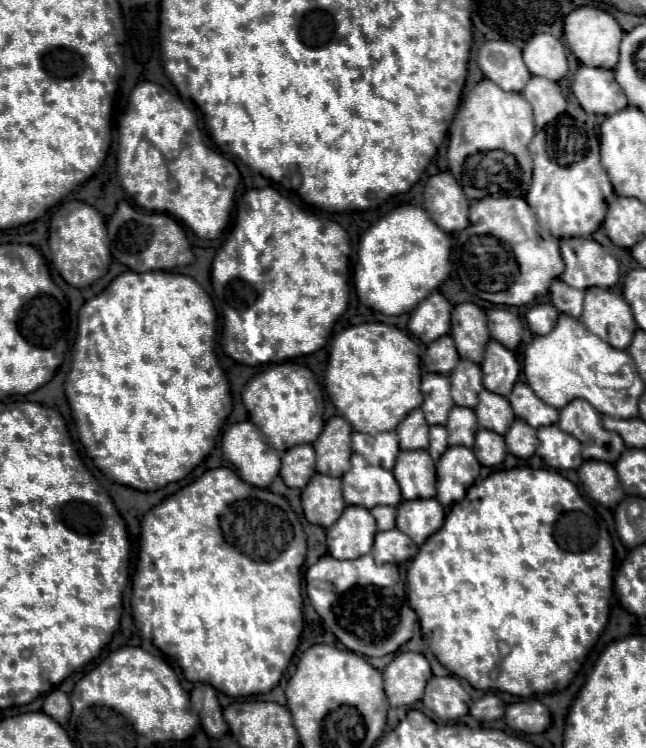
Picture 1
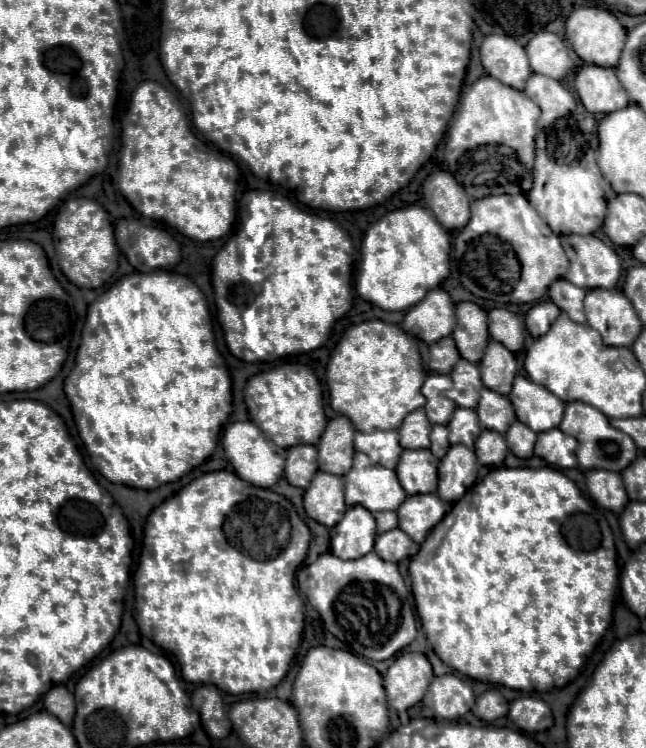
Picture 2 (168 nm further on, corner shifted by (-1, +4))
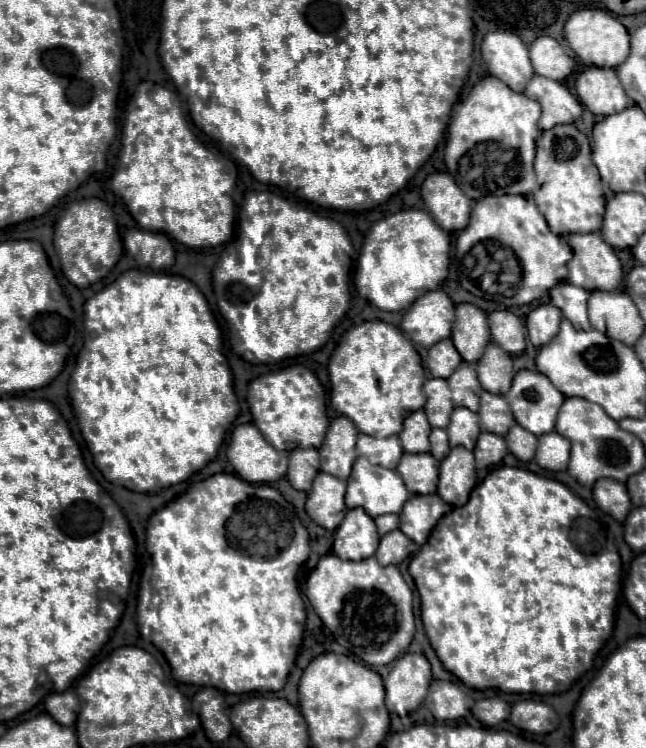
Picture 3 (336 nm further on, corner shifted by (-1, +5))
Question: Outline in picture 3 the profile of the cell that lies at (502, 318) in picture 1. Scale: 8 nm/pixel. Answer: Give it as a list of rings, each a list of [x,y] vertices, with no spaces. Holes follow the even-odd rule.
[[[496,310],[488,316],[488,324],[492,330],[492,342],[502,346],[508,354],[518,356],[526,348],[524,324],[518,316],[508,310]]]

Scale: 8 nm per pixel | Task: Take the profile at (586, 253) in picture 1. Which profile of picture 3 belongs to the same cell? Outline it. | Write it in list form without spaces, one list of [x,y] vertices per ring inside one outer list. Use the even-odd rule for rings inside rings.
[[[600,232],[592,234],[570,234],[568,244],[573,252],[572,260],[568,263],[567,281],[584,288],[584,290],[616,290],[622,280],[622,264],[614,254],[614,248],[606,244]]]

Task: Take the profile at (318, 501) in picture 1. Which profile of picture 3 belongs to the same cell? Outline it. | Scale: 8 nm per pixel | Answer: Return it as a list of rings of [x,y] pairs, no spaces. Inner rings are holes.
[[[318,472],[314,486],[308,494],[306,512],[308,516],[326,530],[336,530],[346,516],[346,504],[344,504],[344,492],[346,482],[330,476],[326,472]]]

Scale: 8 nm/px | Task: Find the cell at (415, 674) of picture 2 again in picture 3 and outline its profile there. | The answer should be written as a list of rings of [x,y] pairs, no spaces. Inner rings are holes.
[[[402,654],[384,680],[388,710],[399,716],[416,710],[428,692],[430,680],[432,672],[424,654]]]

